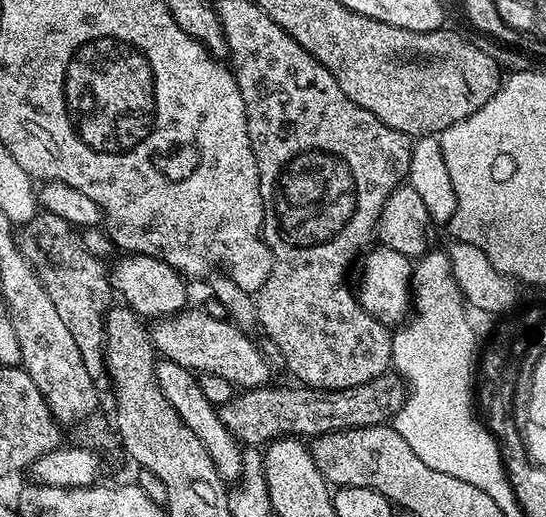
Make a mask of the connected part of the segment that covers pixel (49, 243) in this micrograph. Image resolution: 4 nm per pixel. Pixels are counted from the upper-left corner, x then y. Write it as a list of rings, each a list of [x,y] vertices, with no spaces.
[[[40,212],[19,231],[19,250],[31,262],[38,280],[48,290],[59,319],[74,336],[86,371],[96,384],[100,384],[106,378],[104,317],[114,305],[114,291],[105,263],[84,250],[79,236],[68,239],[71,234],[74,234],[74,228],[66,220],[62,220],[62,216]]]

